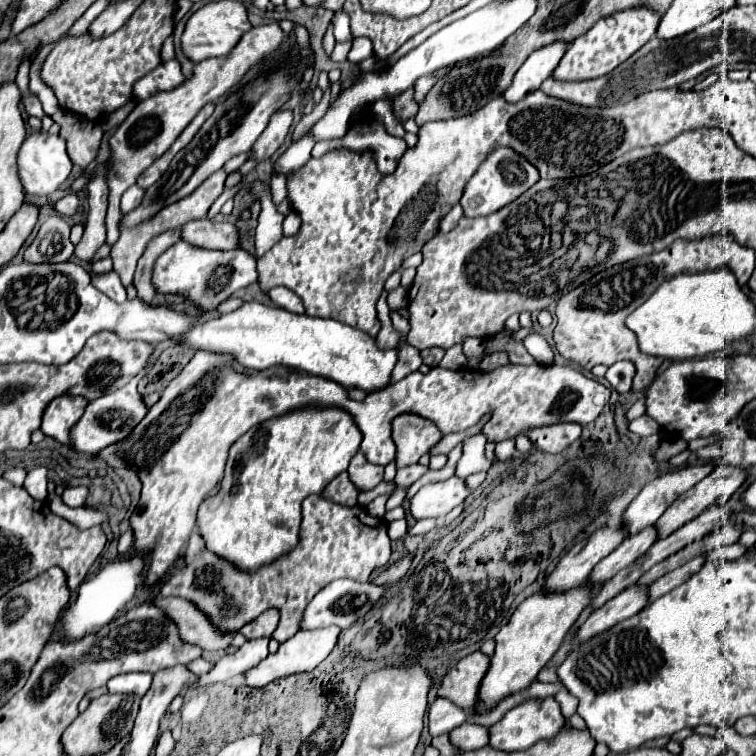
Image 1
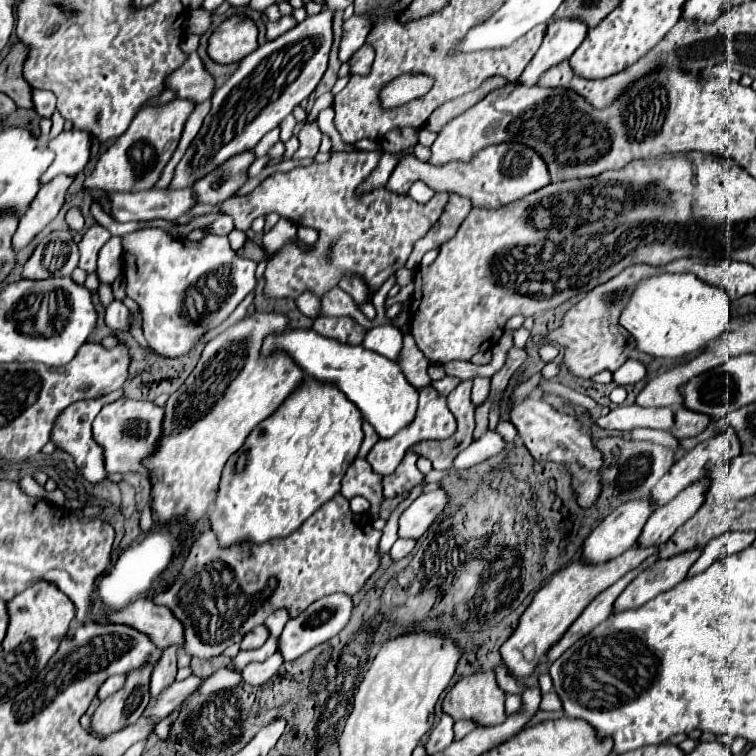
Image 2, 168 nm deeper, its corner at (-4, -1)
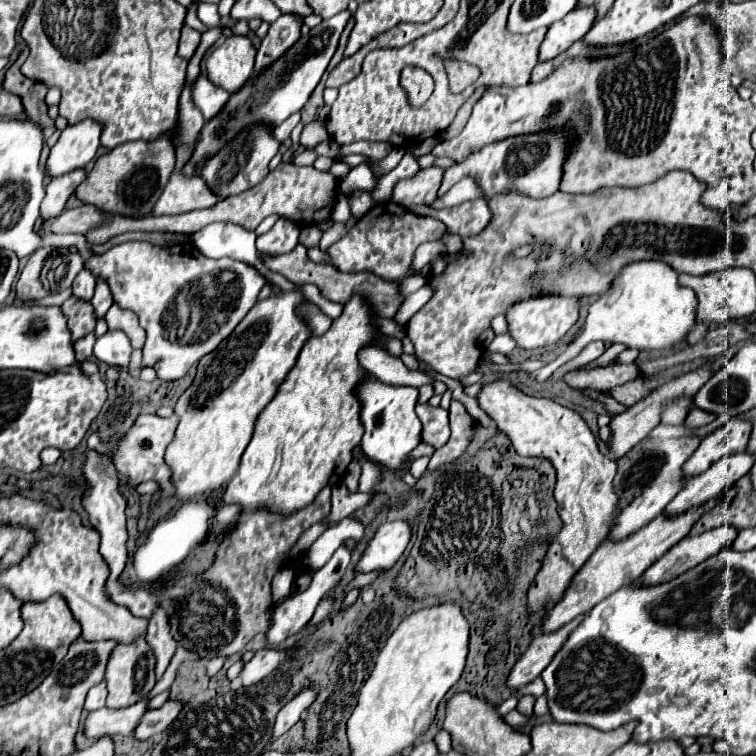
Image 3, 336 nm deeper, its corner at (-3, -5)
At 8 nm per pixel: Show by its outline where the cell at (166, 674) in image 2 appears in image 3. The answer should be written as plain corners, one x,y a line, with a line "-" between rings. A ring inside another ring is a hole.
157,609
157,613
153,613
153,617
149,619
149,631
145,635
145,641
149,641
149,647
153,649
155,659
157,659
155,677
161,679
177,647
177,641
173,639
169,631
169,617
165,611

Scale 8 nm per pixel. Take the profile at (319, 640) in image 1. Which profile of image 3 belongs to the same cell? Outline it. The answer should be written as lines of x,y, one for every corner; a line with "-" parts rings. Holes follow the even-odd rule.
167,701
163,707
159,709
153,709
145,715
145,719
141,719
141,725
137,725
135,729
135,737
139,739
149,739
149,737
155,737
159,733
163,733
175,719
177,715
181,713
181,709
185,707
183,701

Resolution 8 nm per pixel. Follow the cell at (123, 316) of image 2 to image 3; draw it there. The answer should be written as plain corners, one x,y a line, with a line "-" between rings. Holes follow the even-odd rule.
113,329
97,339
93,355
99,361
105,361
109,365
127,367
129,359
131,359
131,351
133,351
133,347
131,347
131,341
127,339
127,335
121,329

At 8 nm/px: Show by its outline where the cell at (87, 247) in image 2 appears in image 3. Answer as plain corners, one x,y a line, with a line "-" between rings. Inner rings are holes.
83,267
73,281
73,295
89,301
93,297
93,289
95,289
95,275
87,267

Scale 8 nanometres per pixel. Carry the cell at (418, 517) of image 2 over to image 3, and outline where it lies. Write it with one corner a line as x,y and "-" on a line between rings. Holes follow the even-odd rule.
403,519
383,523
375,533
375,537
369,541
357,569
361,573
373,571
373,569
383,569
383,571
391,569
395,561
403,555
405,547
409,545
411,533
413,533
413,527

